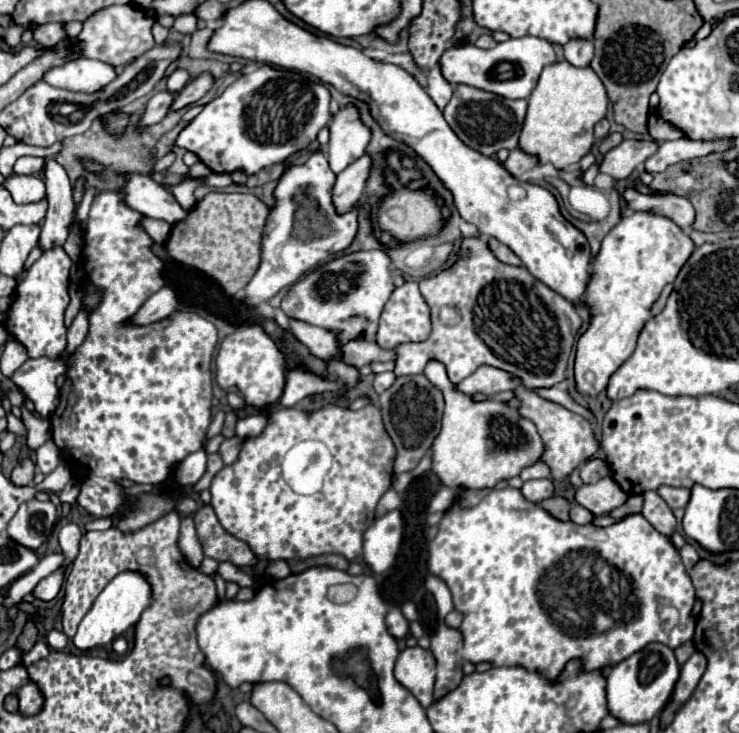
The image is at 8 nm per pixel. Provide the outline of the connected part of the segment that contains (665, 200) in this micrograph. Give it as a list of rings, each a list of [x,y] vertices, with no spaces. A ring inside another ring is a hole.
[[[635,189],[625,191],[625,199],[629,203],[629,209],[635,211],[655,211],[659,215],[665,215],[673,219],[679,227],[689,229],[695,223],[695,209],[689,199],[677,197],[677,195],[643,195]]]

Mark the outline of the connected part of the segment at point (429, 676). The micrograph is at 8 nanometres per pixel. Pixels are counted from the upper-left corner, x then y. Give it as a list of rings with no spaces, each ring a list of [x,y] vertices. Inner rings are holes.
[[[409,647],[401,651],[395,663],[395,677],[415,695],[423,707],[429,707],[429,703],[433,703],[435,663],[431,651],[421,647]]]

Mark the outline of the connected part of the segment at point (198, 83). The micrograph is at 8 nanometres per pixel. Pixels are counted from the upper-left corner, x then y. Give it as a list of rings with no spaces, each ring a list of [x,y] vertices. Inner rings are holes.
[[[201,73],[201,75],[197,75],[197,77],[177,95],[177,99],[175,99],[175,103],[173,103],[171,109],[181,109],[181,107],[185,107],[185,105],[189,105],[189,103],[199,101],[199,99],[213,87],[213,83],[215,83],[215,77],[213,77],[211,73]]]

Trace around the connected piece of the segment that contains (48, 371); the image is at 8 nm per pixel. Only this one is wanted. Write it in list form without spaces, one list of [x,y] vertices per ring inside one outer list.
[[[59,355],[55,359],[41,357],[41,359],[27,359],[13,375],[11,381],[15,387],[35,403],[35,411],[49,419],[59,403],[59,389],[55,379],[61,373],[67,373],[69,355]]]

